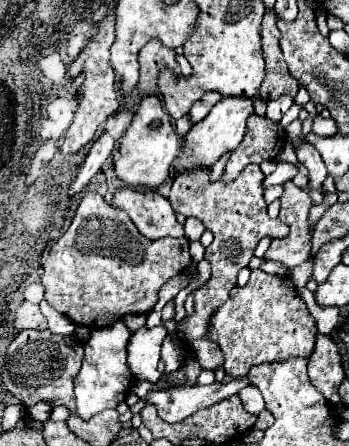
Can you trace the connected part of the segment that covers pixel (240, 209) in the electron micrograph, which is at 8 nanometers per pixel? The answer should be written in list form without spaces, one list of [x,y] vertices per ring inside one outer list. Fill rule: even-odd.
[[[247,165],[231,183],[225,183],[223,177],[219,177],[217,181],[209,181],[209,177],[211,169],[207,167],[179,173],[171,179],[169,203],[175,213],[197,217],[215,235],[215,241],[205,249],[205,259],[211,263],[211,279],[203,287],[193,291],[195,313],[179,323],[177,335],[195,351],[197,361],[203,369],[217,369],[219,365],[223,365],[223,353],[219,345],[209,339],[211,317],[229,299],[229,291],[237,285],[237,273],[253,259],[253,251],[259,239],[265,235],[285,237],[289,235],[289,225],[285,225],[281,219],[271,219],[267,215],[267,203],[263,199],[265,175],[259,165]],[[181,327],[185,327],[183,335]]]

